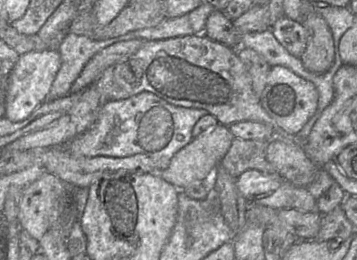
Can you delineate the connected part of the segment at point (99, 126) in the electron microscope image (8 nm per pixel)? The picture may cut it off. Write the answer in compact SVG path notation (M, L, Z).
M141 92L127 99L107 101L96 121L82 134L72 139L66 148L75 157L113 158L142 154L150 157L163 171L171 158L192 140L196 122L208 112L204 109L174 106L150 92Z

